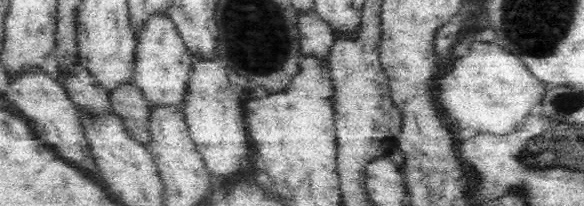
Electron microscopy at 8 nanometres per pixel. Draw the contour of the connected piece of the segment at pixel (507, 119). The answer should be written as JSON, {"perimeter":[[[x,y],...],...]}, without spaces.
{"perimeter":[[[472,40],[468,44],[468,55],[456,54],[444,70],[431,78],[428,87],[437,119],[450,132],[458,132],[463,136],[504,136],[516,130],[524,118],[531,115],[530,110],[540,105],[539,96],[543,93],[542,85],[532,74],[528,73],[526,65],[513,54],[506,52],[501,46],[488,40]]]}

